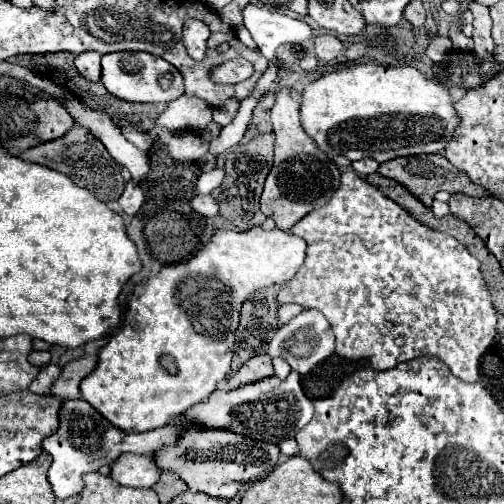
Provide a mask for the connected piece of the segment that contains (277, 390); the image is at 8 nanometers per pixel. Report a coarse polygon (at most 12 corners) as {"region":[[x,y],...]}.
{"region":[[300,374],[214,390],[180,418],[280,444],[314,416]]}

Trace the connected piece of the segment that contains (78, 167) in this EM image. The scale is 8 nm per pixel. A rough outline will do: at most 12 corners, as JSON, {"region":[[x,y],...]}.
{"region":[[90,132],[60,140],[20,158],[64,172],[102,202],[124,192],[120,166]]}

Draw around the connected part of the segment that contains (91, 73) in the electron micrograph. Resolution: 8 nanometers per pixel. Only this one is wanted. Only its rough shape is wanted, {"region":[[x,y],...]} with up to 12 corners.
{"region":[[98,52],[74,58],[78,72],[92,82],[100,80]]}

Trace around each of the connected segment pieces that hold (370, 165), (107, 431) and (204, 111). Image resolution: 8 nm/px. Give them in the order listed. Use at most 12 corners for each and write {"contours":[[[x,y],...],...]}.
{"contours":[[[372,158],[352,162],[352,170],[360,176],[374,174],[378,162]],[[64,400],[52,454],[56,498],[124,452],[152,456],[180,426],[126,432],[86,400]],[[184,94],[168,104],[154,126],[200,130],[212,106]]]}

